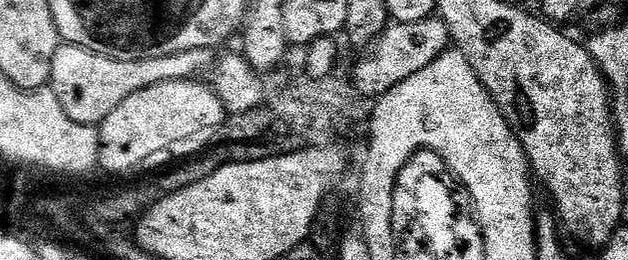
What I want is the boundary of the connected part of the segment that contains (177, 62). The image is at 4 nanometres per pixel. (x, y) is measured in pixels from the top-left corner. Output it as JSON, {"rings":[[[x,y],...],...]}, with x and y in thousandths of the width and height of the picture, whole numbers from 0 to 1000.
{"rings":[[[100,165],[81,242],[81,315],[88,365],[104,431],[127,492],[161,481],[189,404],[215,358],[269,312],[311,304],[322,273],[334,277],[346,238],[338,185],[295,188],[263,219],[240,219],[218,235],[193,235],[153,196]]]}

